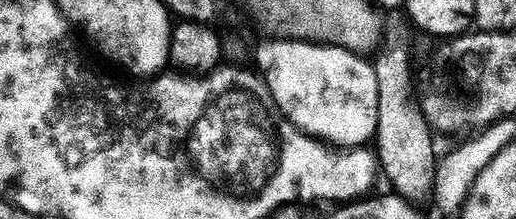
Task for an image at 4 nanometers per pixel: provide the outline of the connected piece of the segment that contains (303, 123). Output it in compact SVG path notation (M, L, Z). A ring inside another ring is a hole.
M267 38L262 42L264 44L253 52L253 58L255 54L255 60L259 63L258 75L266 82L269 94L273 94L273 102L281 114L294 128L339 150L366 145L374 137L377 130L377 74L370 59L347 48L313 44L309 40Z

